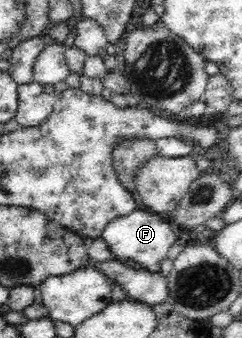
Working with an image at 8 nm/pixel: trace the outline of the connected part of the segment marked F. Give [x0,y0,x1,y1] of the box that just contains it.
[101,210,176,273]

